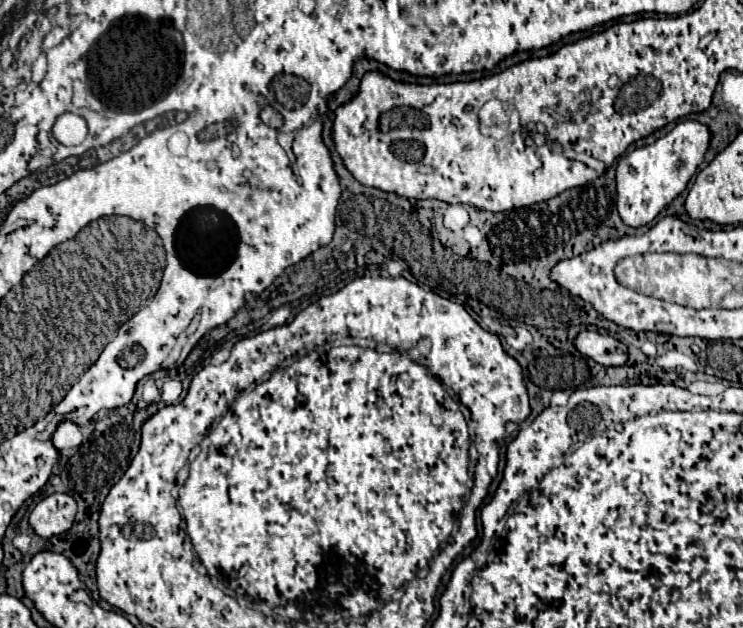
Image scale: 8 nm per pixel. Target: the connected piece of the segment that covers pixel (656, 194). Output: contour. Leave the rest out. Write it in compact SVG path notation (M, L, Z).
M682 121L656 143L634 149L632 153L620 157L616 167L616 207L624 223L630 227L648 225L678 193L682 193L698 165L704 161L708 143L708 127L696 121Z

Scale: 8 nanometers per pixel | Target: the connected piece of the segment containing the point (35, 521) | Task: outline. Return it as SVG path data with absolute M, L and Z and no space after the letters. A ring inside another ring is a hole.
M54 493L42 499L30 513L30 527L44 539L68 531L74 523L78 505L66 493Z

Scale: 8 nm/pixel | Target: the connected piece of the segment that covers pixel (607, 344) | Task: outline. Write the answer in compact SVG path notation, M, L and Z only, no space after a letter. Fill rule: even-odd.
M580 331L574 337L574 347L582 355L586 355L586 357L590 357L596 363L606 365L606 367L624 365L628 359L628 353L626 353L628 349L624 343L616 341L610 335L600 335L596 331Z

